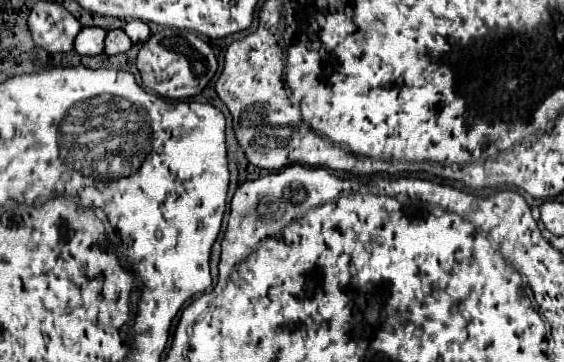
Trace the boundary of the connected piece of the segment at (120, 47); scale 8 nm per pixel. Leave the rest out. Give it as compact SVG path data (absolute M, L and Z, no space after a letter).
M122 29L108 31L108 37L106 37L106 49L104 49L106 55L126 53L130 47L132 47L132 41L128 39L128 35L126 35Z

